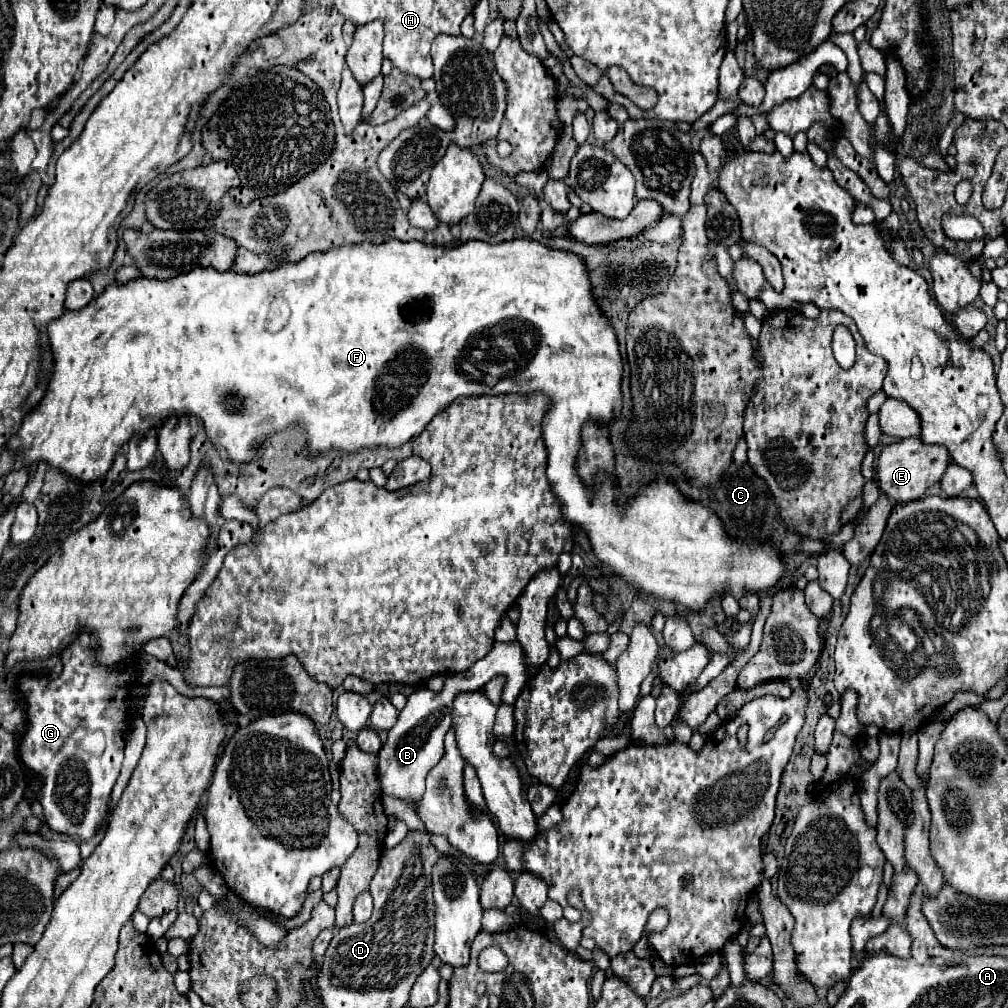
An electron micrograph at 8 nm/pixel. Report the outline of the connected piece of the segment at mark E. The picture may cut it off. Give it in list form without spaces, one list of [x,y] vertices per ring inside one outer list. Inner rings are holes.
[[[905,438],[883,448],[877,460],[877,486],[887,494],[895,504],[919,500],[929,486],[937,484],[943,476],[943,470],[951,464],[949,454],[943,446],[923,444],[919,438]]]

